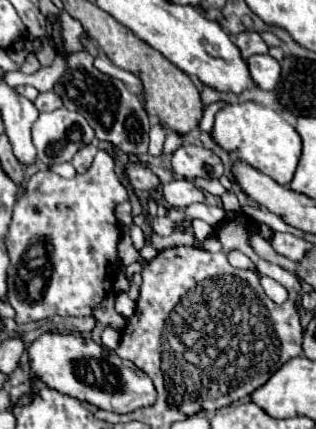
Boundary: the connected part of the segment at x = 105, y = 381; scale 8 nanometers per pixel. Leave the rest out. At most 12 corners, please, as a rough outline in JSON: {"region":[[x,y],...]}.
{"region":[[41,335],[31,373],[113,413],[153,405],[153,381],[81,335]]}

